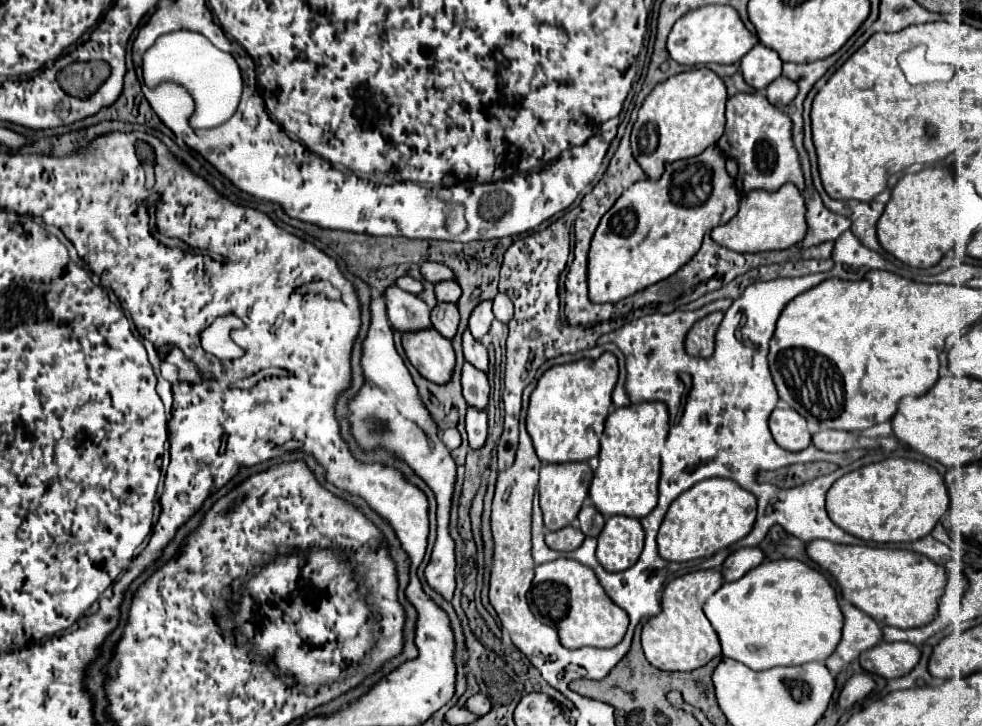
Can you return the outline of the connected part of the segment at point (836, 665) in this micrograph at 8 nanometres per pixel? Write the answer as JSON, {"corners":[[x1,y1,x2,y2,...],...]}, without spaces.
{"corners":[[839,599,839,607,843,611,843,635,839,647,825,661,831,675,837,675,863,651,875,647,883,637,881,625,863,611,857,611,857,607,853,607,849,601]]}

